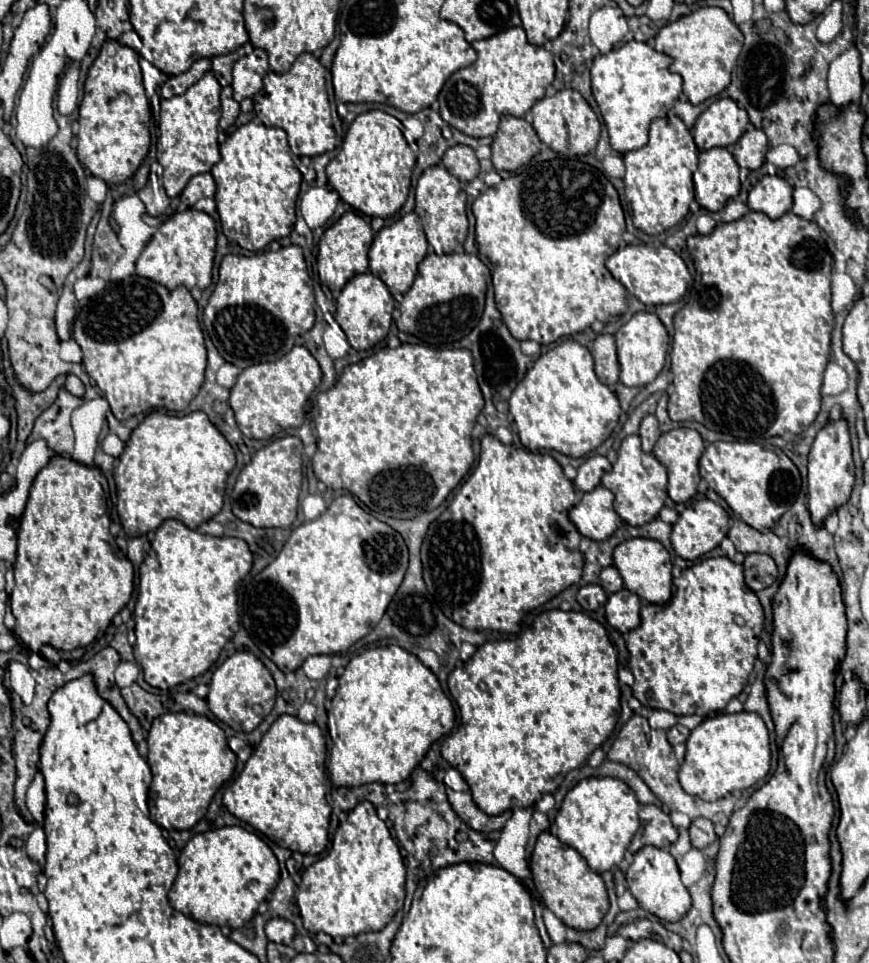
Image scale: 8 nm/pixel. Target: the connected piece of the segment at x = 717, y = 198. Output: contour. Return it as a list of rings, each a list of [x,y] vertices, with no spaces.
[[[725,147],[701,151],[693,181],[697,203],[709,211],[719,211],[739,193],[739,165]]]

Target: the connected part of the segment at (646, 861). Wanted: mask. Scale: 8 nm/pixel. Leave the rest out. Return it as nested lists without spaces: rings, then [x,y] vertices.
[[[653,845],[643,847],[641,851],[635,853],[635,859],[629,865],[625,877],[627,877],[627,887],[637,899],[639,907],[663,921],[679,921],[691,907],[691,897],[679,879],[677,863],[669,851],[663,851]]]

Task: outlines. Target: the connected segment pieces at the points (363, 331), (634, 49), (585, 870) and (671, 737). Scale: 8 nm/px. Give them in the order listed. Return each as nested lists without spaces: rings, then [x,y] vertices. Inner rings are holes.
[[[361,273],[355,275],[337,297],[337,311],[335,321],[345,331],[351,347],[355,351],[365,351],[373,345],[377,345],[381,339],[385,339],[389,327],[391,327],[391,313],[395,309],[395,299],[391,297],[387,285],[375,277],[373,273]]]
[[[629,41],[629,43],[625,43],[623,47],[613,49],[613,51],[607,53],[607,55],[597,55],[597,57],[593,59],[593,67],[591,67],[591,87],[593,87],[593,97],[595,97],[595,101],[597,101],[597,105],[599,105],[599,111],[601,111],[601,115],[603,115],[605,125],[607,125],[607,131],[609,131],[611,147],[613,147],[615,151],[619,151],[619,153],[627,153],[627,151],[633,151],[633,149],[641,149],[641,147],[647,143],[649,123],[651,123],[655,117],[663,117],[663,115],[673,107],[673,103],[679,99],[679,95],[682,93],[683,80],[682,77],[677,75],[677,73],[671,73],[671,71],[669,71],[671,63],[673,63],[673,59],[671,59],[669,55],[659,53],[659,51],[655,51],[653,47],[649,47],[647,43],[639,43],[639,41]]]
[[[543,831],[537,837],[529,869],[543,905],[549,911],[553,911],[567,927],[587,931],[587,929],[595,929],[601,923],[603,915],[609,909],[605,883],[599,877],[599,873],[589,869],[587,861],[573,847],[561,843],[553,833]]]
[[[675,725],[675,727],[671,727],[671,729],[667,731],[667,741],[669,741],[671,745],[685,743],[687,737],[689,737],[689,729],[683,727],[683,725]]]

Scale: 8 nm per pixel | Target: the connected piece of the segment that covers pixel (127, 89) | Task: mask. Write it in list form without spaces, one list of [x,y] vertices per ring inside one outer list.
[[[107,39],[99,51],[99,57],[95,59],[95,63],[91,65],[91,69],[87,73],[85,87],[83,87],[83,101],[79,105],[77,157],[79,157],[81,165],[85,165],[91,171],[91,175],[103,179],[109,185],[125,183],[127,177],[135,175],[135,171],[139,169],[141,161],[145,159],[145,155],[149,151],[149,143],[151,143],[149,119],[151,119],[151,109],[149,109],[149,101],[147,101],[145,89],[143,89],[139,53],[133,51],[131,47],[121,45],[115,39]]]

